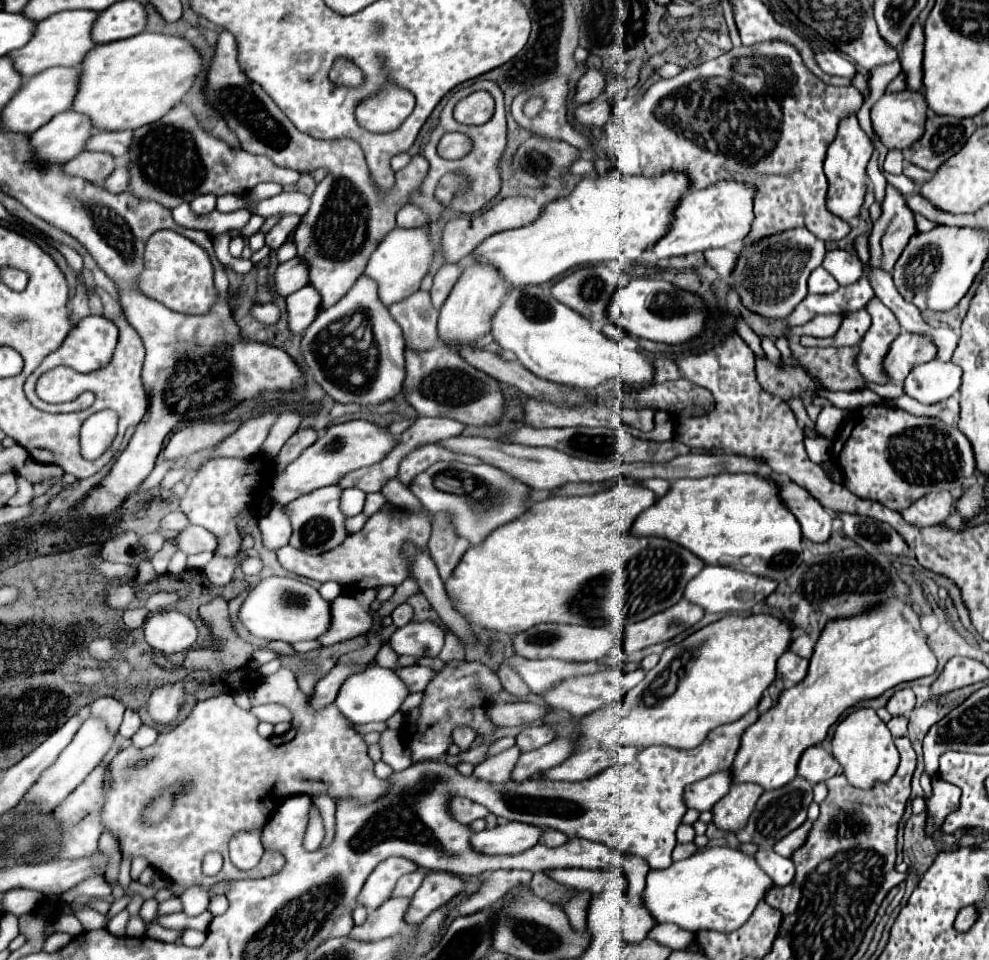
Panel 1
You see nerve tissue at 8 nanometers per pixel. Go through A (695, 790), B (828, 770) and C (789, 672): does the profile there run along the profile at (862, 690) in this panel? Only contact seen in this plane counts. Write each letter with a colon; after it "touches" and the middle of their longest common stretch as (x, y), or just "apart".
A: touches (729, 776)
B: touches (802, 754)
C: touches (803, 678)

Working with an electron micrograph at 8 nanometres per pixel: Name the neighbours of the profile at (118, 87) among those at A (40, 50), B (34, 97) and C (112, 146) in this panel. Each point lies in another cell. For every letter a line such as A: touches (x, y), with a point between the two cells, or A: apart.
A: touches (84, 55)
B: touches (76, 88)
C: touches (113, 130)

